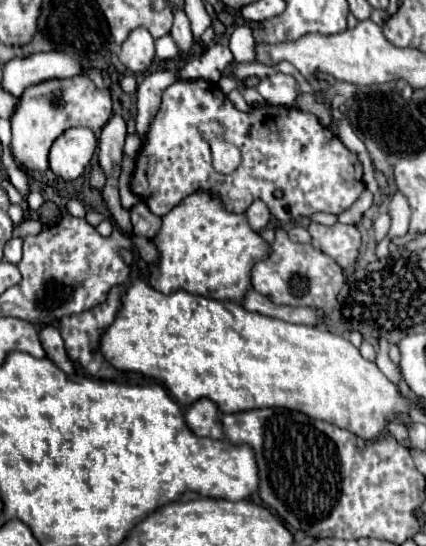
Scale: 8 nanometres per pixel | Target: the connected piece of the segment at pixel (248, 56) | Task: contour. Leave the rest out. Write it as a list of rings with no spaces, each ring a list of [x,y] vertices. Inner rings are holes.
[[[240,25],[230,35],[230,51],[238,63],[254,63],[254,35],[248,25]]]

